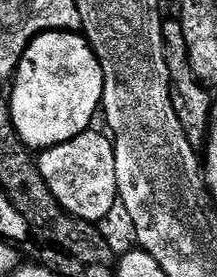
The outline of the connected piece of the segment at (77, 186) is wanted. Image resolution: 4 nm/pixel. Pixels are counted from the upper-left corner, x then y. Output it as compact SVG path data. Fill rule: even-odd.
M89 128L60 145L41 151L36 158L37 170L52 198L73 216L97 224L118 201L117 169L111 139L103 132Z

